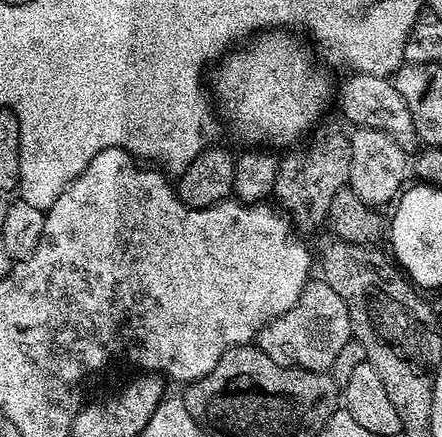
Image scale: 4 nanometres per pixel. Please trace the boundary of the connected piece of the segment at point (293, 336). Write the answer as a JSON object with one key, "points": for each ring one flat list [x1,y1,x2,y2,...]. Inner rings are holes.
{"points":[[322,279,309,280,302,291,298,303,282,315,278,315,267,325,263,325,258,334,258,348,274,363,291,369,331,370,334,359,346,343,353,340,350,327,350,315,342,295]]}

